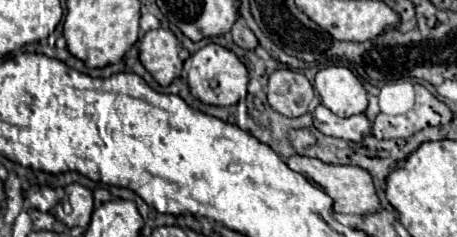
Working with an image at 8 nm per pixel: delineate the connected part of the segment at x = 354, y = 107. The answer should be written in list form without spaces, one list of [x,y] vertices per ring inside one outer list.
[[[328,66],[320,70],[314,86],[320,94],[320,102],[336,116],[362,114],[368,106],[364,86],[346,66]]]

